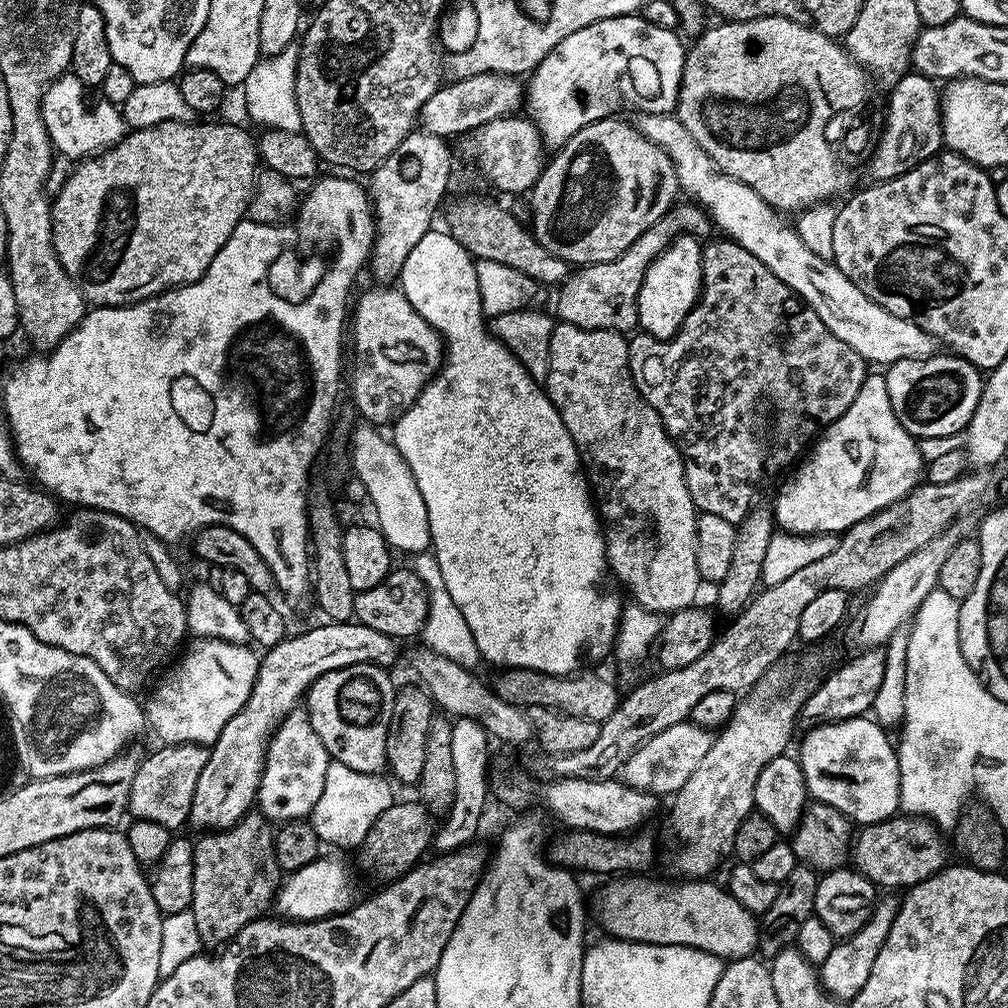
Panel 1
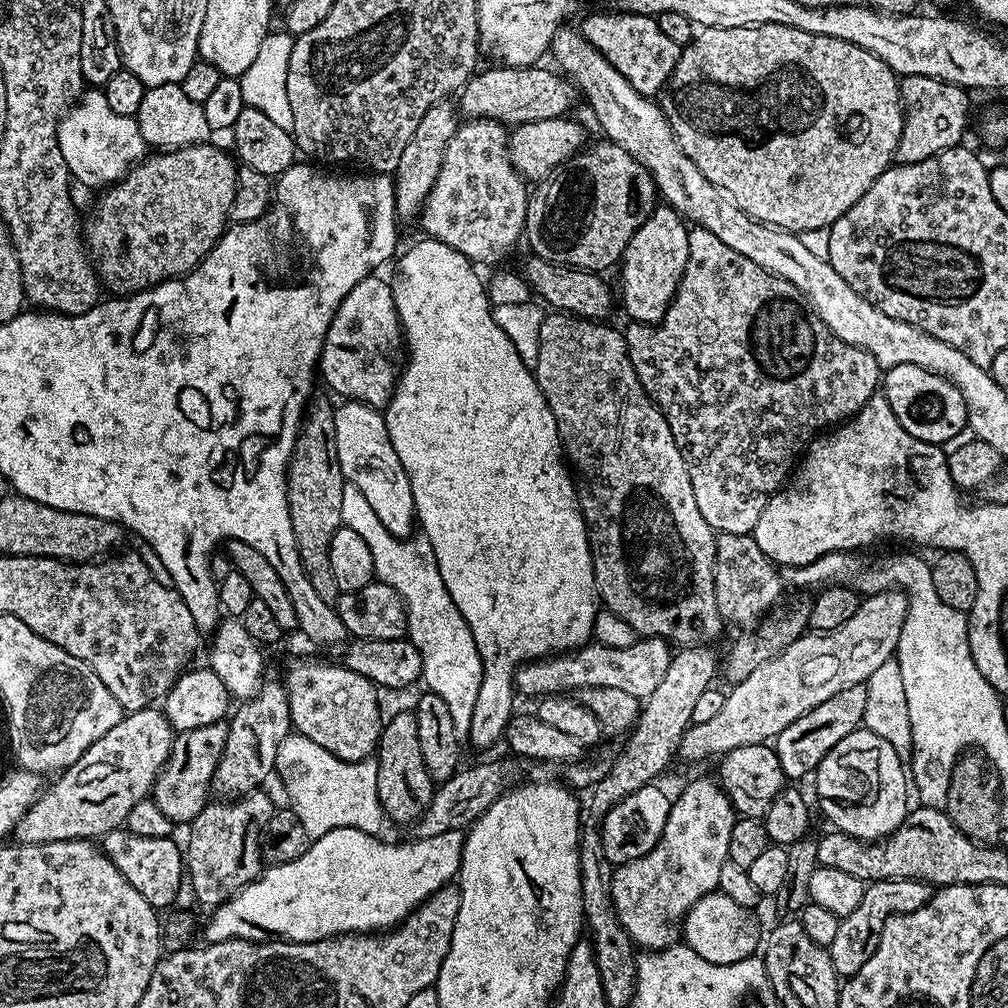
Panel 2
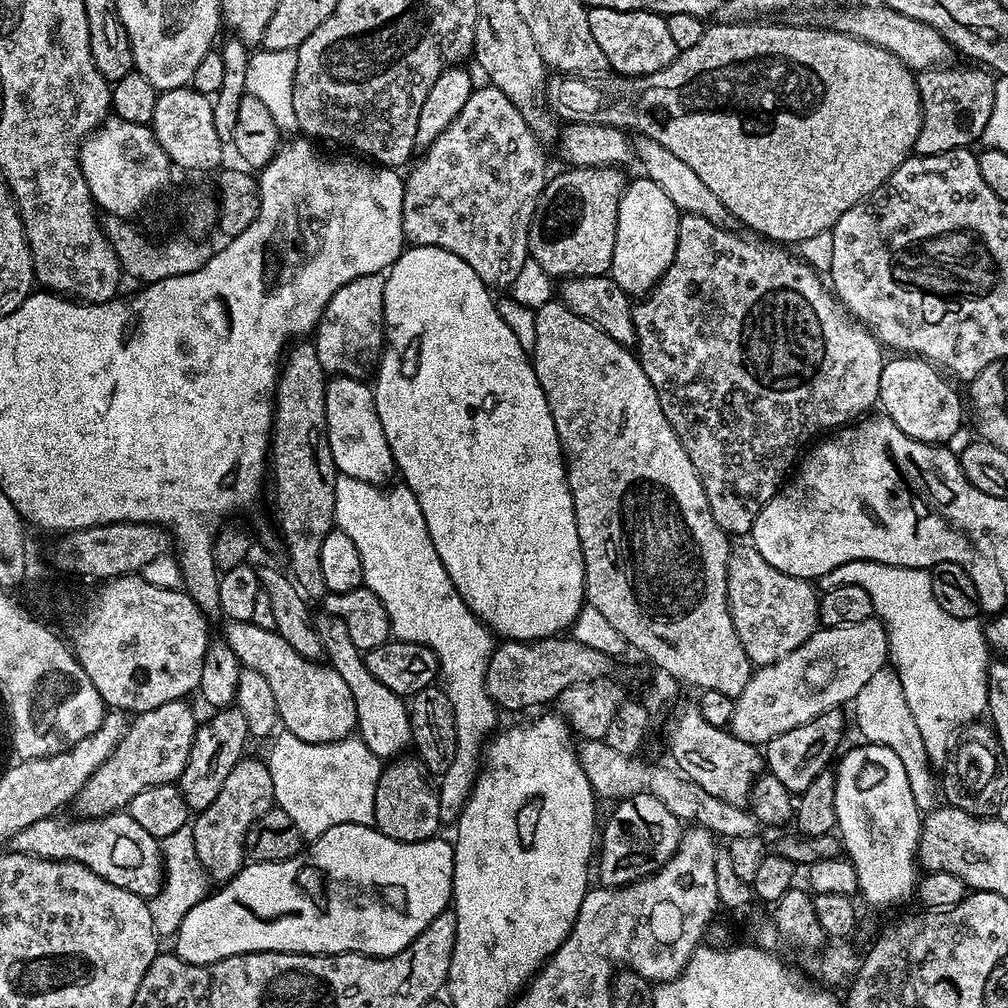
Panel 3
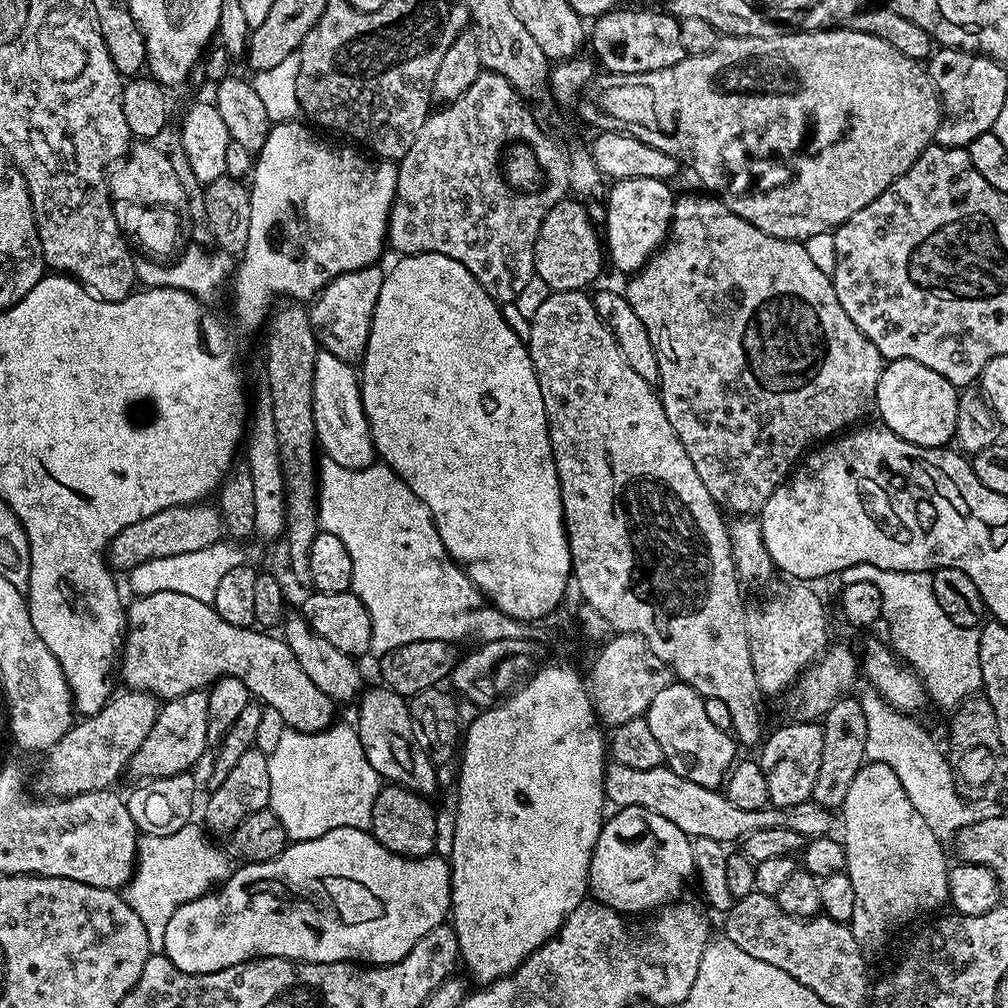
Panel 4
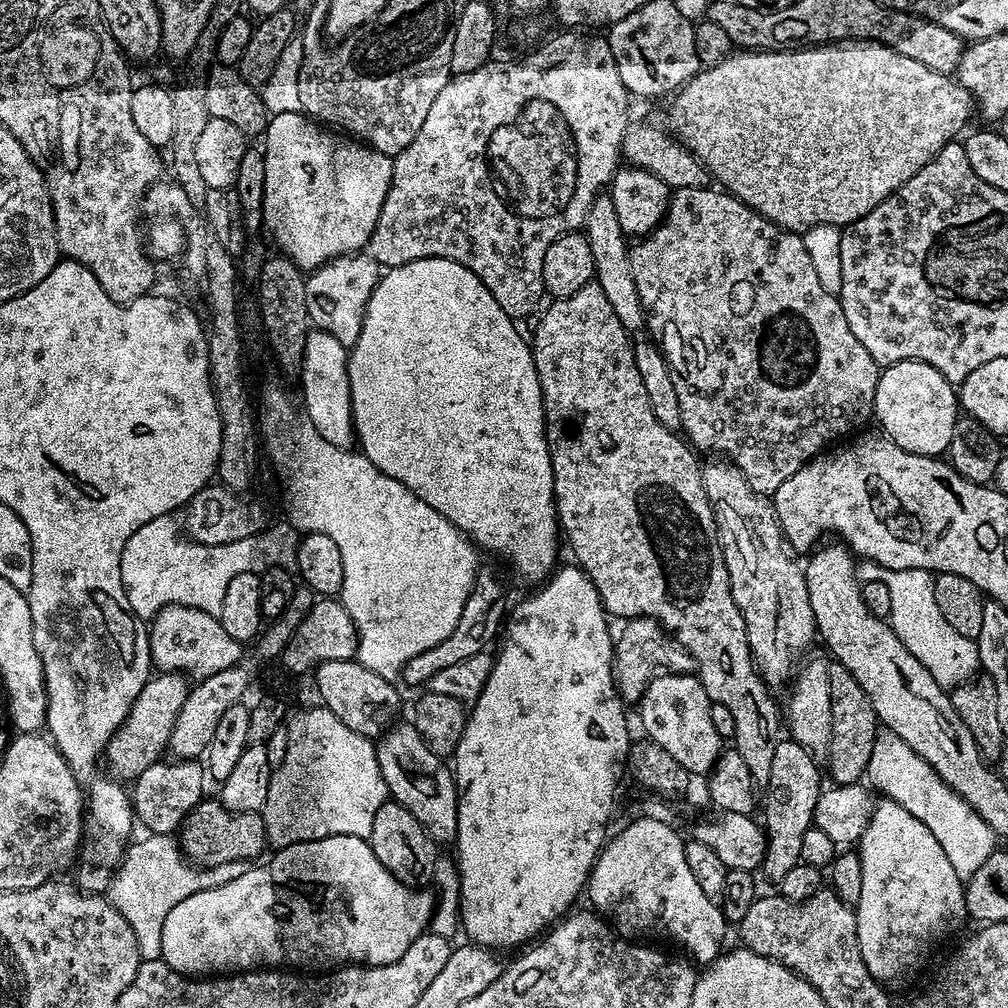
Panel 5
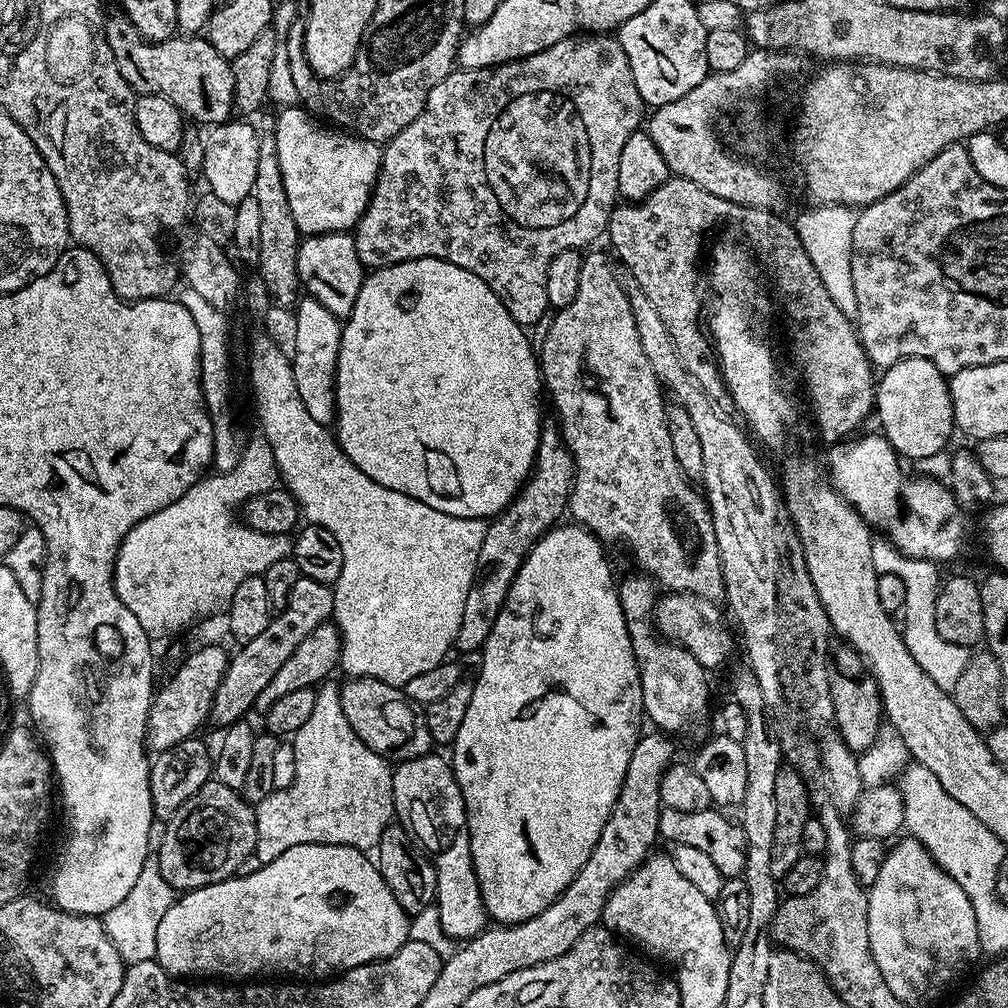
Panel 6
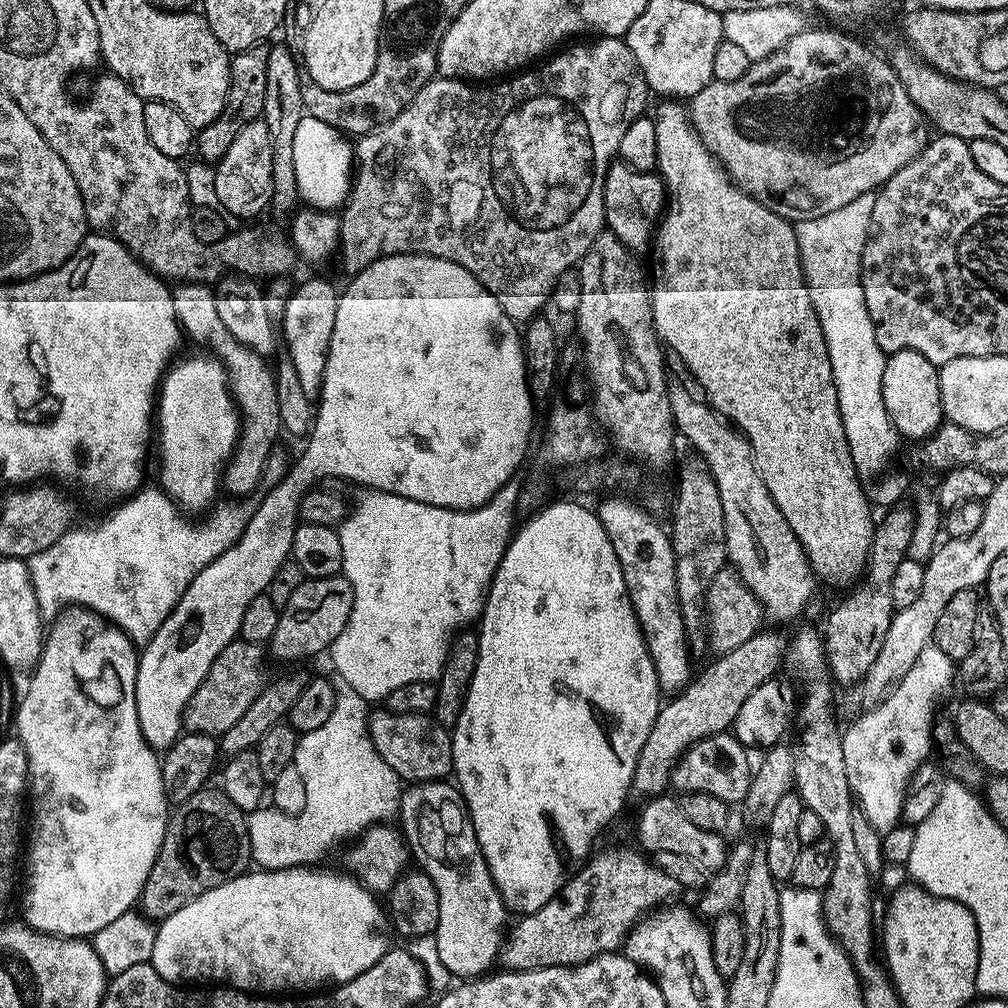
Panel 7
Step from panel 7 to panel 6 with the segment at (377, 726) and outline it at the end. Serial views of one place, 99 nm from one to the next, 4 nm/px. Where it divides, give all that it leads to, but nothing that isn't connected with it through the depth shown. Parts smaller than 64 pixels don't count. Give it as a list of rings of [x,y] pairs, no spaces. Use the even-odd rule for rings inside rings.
[[[353,676],[345,681],[340,684],[342,714],[346,714],[346,722],[350,722],[354,734],[358,734],[358,738],[362,738],[374,754],[389,762],[399,762],[426,756],[433,751],[434,745],[421,705],[404,695],[403,687],[369,676]]]

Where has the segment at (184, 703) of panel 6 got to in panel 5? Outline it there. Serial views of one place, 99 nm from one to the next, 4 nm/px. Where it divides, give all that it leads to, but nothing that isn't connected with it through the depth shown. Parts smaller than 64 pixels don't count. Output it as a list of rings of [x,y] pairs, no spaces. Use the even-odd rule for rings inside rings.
[[[160,672],[149,678],[146,686],[142,686],[142,694],[134,698],[122,726],[118,726],[115,734],[108,739],[107,771],[113,777],[121,781],[135,781],[136,776],[142,774],[142,770],[154,766],[165,755],[168,739],[178,718],[178,710],[182,710],[182,702],[186,702],[189,687],[189,681],[178,672]]]

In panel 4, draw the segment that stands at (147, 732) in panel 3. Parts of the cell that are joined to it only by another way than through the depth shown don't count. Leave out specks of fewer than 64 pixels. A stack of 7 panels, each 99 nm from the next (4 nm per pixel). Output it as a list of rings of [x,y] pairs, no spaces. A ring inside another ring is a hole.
[[[207,691],[187,692],[159,705],[154,726],[150,726],[146,742],[138,746],[134,758],[128,763],[127,771],[141,776],[139,779],[144,782],[182,774],[192,770],[199,762],[204,748],[208,747]]]

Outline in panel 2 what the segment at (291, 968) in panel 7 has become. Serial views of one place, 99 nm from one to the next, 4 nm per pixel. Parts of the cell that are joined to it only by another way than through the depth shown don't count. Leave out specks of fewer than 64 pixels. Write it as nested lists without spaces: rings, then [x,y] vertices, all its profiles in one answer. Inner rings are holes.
[[[339,828],[338,830],[330,830],[330,834],[315,837],[309,843],[306,854],[302,854],[302,858],[294,858],[294,862],[286,862],[285,864],[274,864],[265,867],[255,880],[251,880],[242,891],[231,896],[226,903],[220,905],[211,913],[212,916],[208,920],[208,925],[204,928],[204,940],[210,944],[217,944],[223,940],[258,940],[263,941],[265,938],[275,938],[277,940],[287,940],[294,944],[305,944],[306,942],[314,942],[315,940],[325,940],[331,936],[339,936],[341,934],[368,934],[373,930],[388,930],[393,926],[403,922],[411,912],[416,911],[429,896],[434,895],[439,888],[445,887],[449,883],[448,880],[457,875],[460,871],[460,859],[462,858],[462,850],[464,849],[465,833],[458,829],[446,830],[444,834],[438,834],[437,837],[428,839],[413,839],[413,844],[383,844],[379,839],[379,835],[363,832],[357,828]]]

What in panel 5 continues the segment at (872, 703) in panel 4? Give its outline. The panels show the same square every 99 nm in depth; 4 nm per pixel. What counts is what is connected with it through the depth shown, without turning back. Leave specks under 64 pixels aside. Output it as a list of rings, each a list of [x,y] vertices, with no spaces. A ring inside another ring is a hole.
[[[887,730],[877,731],[866,780],[873,789],[881,788],[887,799],[910,810],[910,814],[914,814],[914,818],[918,818],[918,822],[922,822],[922,826],[926,826],[926,830],[938,838],[938,846],[942,846],[946,858],[950,858],[950,866],[954,866],[961,878],[972,876],[974,870],[978,870],[978,866],[982,866],[982,862],[997,851],[998,837],[992,827],[953,788],[946,786],[936,771],[918,754],[914,754],[914,750],[910,750],[910,746],[906,746],[898,734]]]

